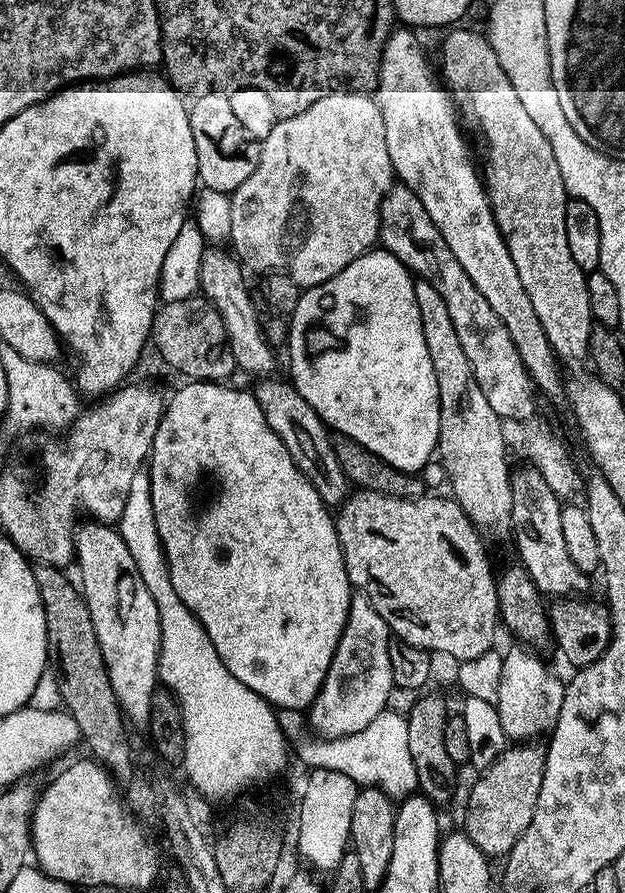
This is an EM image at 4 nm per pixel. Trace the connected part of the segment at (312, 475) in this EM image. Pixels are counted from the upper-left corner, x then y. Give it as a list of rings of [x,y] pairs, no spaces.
[[[264,378],[254,388],[254,395],[270,430],[278,434],[278,438],[286,446],[290,458],[302,470],[304,477],[318,490],[318,498],[329,506],[339,506],[350,495],[350,483],[342,466],[338,462],[338,454],[335,453],[333,437],[330,429],[318,413],[298,394],[298,390],[291,383],[284,384],[277,378]]]

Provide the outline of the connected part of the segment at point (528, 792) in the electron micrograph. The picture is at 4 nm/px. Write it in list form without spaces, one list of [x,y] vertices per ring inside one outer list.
[[[536,742],[508,746],[480,775],[464,805],[463,831],[490,858],[506,856],[533,820],[545,770],[546,750]]]

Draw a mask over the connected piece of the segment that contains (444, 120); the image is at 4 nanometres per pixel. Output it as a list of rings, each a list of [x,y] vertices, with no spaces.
[[[408,26],[393,27],[392,33],[388,36],[386,46],[382,50],[382,58],[380,59],[380,80],[376,83],[374,89],[374,99],[376,105],[382,110],[382,123],[386,125],[386,150],[390,150],[390,162],[395,179],[399,183],[406,185],[410,190],[414,190],[414,194],[418,194],[418,202],[422,202],[422,206],[426,206],[426,214],[430,214],[430,222],[434,222],[434,226],[438,226],[438,234],[442,234],[442,238],[446,238],[446,246],[450,246],[450,254],[454,254],[454,258],[458,258],[462,270],[466,270],[466,274],[470,274],[470,282],[474,282],[474,286],[478,286],[482,298],[486,298],[486,302],[490,302],[490,310],[494,310],[494,314],[498,314],[498,318],[502,318],[502,326],[506,326],[506,330],[510,330],[510,338],[514,342],[514,346],[518,346],[518,354],[522,358],[522,362],[526,366],[528,376],[531,378],[533,385],[537,389],[540,388],[552,400],[563,401],[566,396],[565,381],[560,381],[561,367],[558,365],[556,351],[550,346],[550,342],[546,338],[546,330],[542,330],[542,322],[538,322],[538,314],[534,314],[534,306],[530,306],[530,298],[526,295],[526,289],[522,287],[522,278],[518,278],[518,270],[514,267],[514,258],[510,258],[510,250],[506,246],[506,242],[502,238],[502,234],[498,230],[498,226],[494,222],[494,214],[492,207],[488,201],[488,190],[484,187],[481,173],[472,165],[472,156],[468,153],[468,144],[464,141],[464,136],[460,133],[460,128],[456,125],[458,122],[457,113],[454,111],[454,104],[451,100],[447,87],[442,86],[439,79],[432,77],[432,68],[428,65],[428,60],[424,57],[424,52],[420,49],[420,40],[416,36],[417,33]]]

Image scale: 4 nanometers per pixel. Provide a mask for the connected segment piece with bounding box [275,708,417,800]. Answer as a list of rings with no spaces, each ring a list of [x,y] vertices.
[[[279,708],[275,711],[276,721],[286,740],[294,744],[294,754],[307,769],[328,769],[346,774],[359,787],[374,787],[382,790],[394,800],[407,799],[417,791],[417,771],[410,755],[407,742],[409,724],[403,713],[387,708],[374,718],[370,725],[355,734],[339,736],[336,739],[317,740],[311,730],[307,715],[299,708]]]

